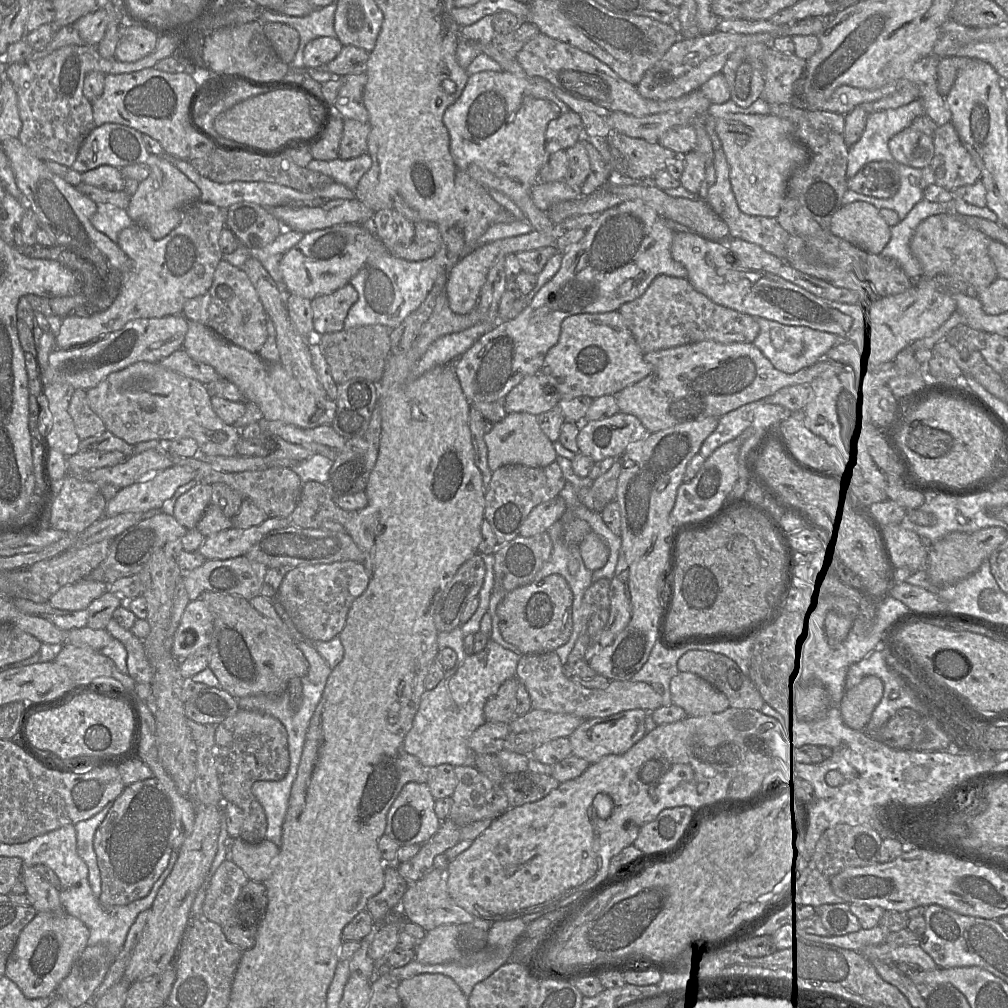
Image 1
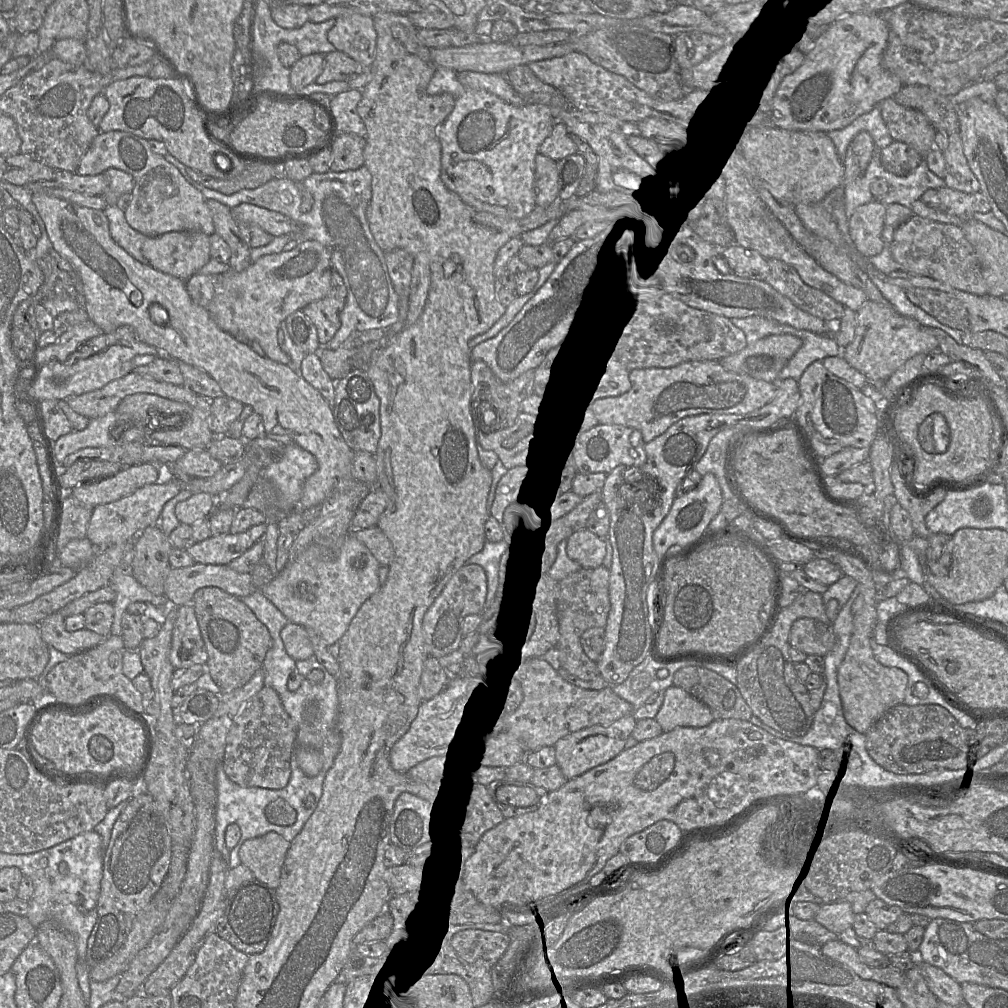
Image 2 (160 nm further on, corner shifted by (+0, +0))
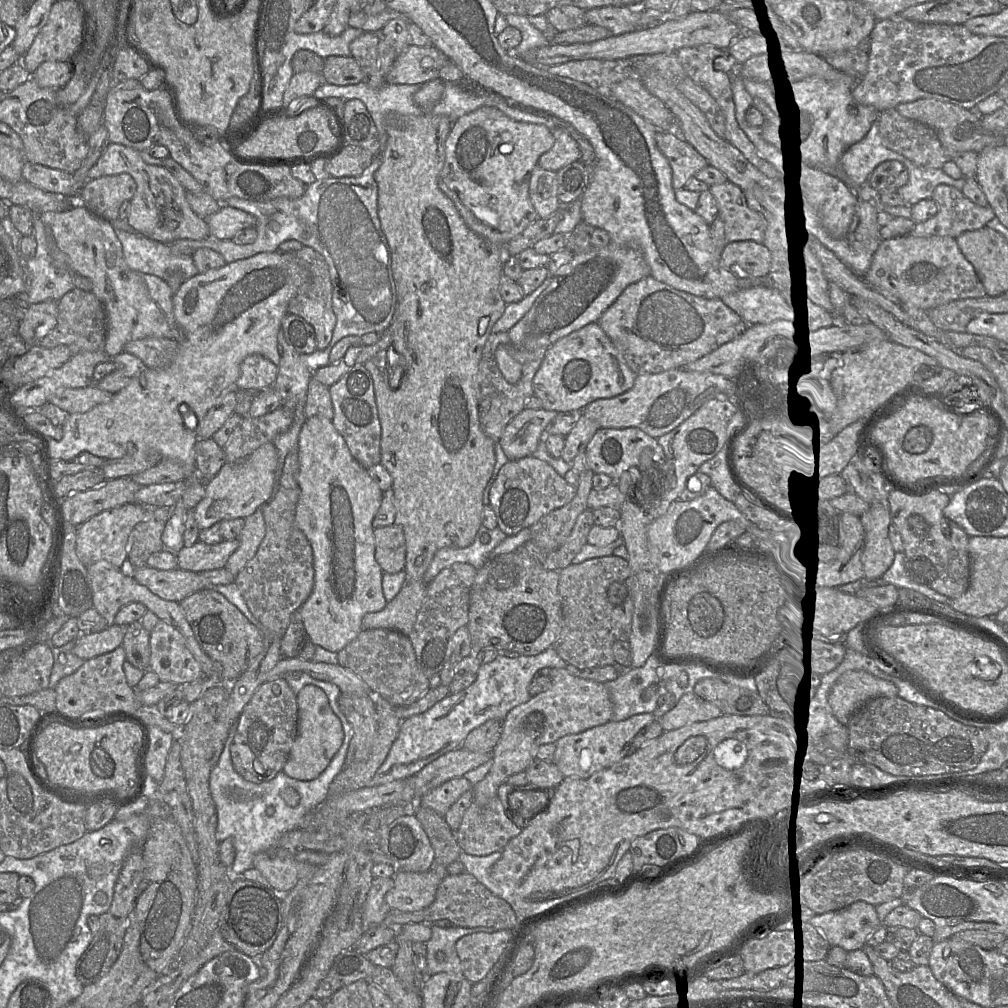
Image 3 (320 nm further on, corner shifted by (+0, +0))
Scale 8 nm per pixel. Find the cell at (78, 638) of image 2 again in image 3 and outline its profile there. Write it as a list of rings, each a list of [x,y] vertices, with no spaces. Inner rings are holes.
[[[113,624],[101,632],[81,634],[75,639],[73,653],[83,660],[88,660],[111,652],[122,645],[127,626]]]

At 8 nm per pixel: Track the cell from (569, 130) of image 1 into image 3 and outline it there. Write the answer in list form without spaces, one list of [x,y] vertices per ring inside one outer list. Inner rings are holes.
[[[556,127],[552,133],[555,139],[554,145],[540,156],[538,165],[545,170],[557,172],[580,160],[581,152],[575,140],[564,129]]]

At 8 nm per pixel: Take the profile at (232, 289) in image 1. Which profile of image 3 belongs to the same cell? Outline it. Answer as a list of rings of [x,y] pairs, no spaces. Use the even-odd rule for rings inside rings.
[[[260,354],[247,356],[240,365],[236,390],[261,391],[273,387],[278,366]]]

